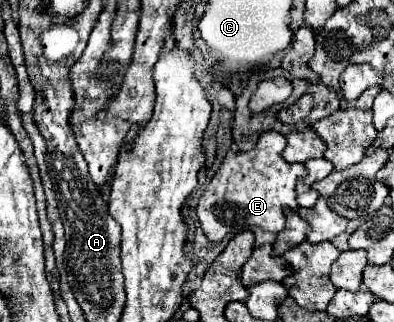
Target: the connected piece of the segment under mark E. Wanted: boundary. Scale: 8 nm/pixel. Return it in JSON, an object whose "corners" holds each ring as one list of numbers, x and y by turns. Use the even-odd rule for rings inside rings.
{"corners":[[263,131,255,149,247,153,229,151,225,155,195,209,203,233,211,243,221,243,227,233,239,233,247,227,261,227,263,231,279,233,285,227,283,209,299,209,295,201,295,181,297,177,307,175,307,167,303,163,287,163,281,157,285,145,287,139,281,133]]}

